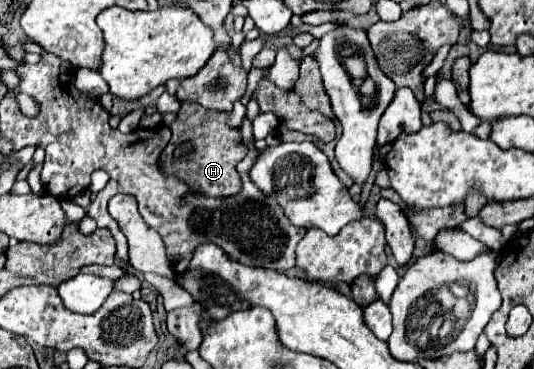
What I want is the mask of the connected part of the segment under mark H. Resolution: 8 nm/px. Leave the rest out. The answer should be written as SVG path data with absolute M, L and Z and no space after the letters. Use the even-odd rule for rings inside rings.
M181 103L181 109L177 113L177 121L171 125L173 137L169 145L161 151L161 159L157 161L161 173L173 175L181 179L191 193L199 193L201 197L233 197L241 191L241 177L235 169L235 165L247 155L247 147L243 145L243 137L239 129L233 129L227 125L231 113L223 111L209 111L203 109L197 103ZM179 141L191 141L195 153L191 159L175 159L173 151L179 145Z

